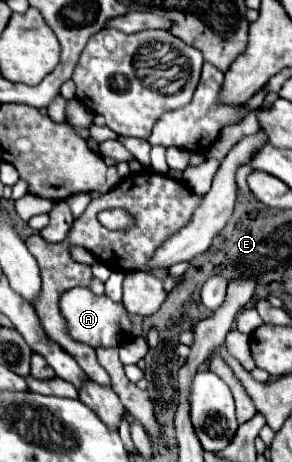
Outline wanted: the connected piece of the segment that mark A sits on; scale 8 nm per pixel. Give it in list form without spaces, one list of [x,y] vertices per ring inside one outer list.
[[[70,289],[60,297],[60,311],[68,321],[68,331],[72,339],[82,341],[90,347],[118,347],[132,329],[132,321],[122,303],[112,301],[106,295],[94,295],[90,289]]]

